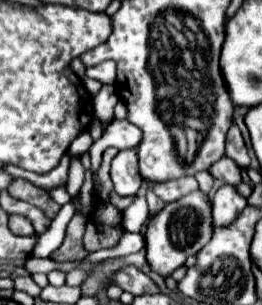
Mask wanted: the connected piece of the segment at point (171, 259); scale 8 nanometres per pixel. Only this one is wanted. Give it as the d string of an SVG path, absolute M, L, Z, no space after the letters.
M201 192L187 194L185 198L167 204L159 214L151 218L145 232L147 262L153 272L167 278L185 264L191 254L197 254L211 240L211 206Z

